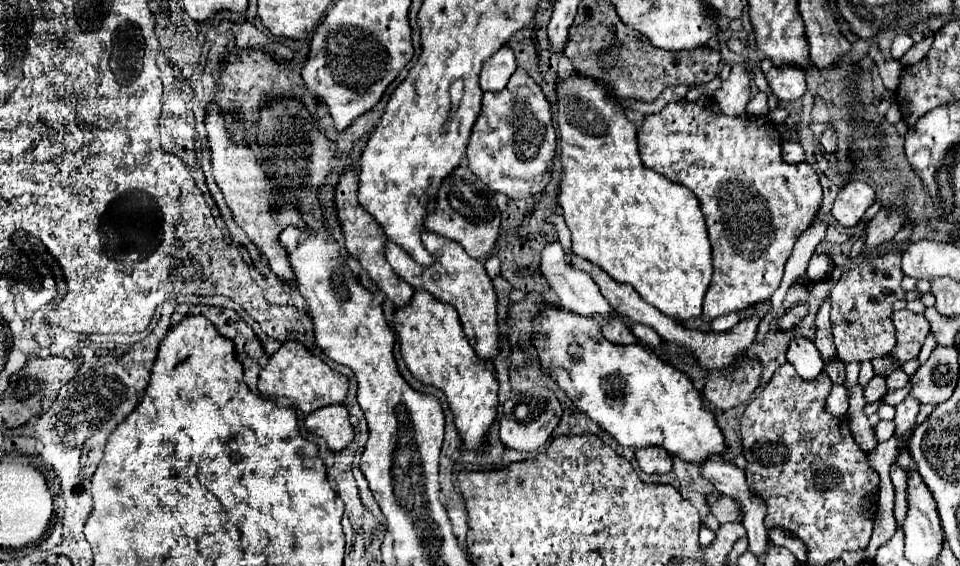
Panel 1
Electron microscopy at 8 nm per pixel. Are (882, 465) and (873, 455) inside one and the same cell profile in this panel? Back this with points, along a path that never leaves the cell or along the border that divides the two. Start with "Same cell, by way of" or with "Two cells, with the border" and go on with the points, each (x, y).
Same cell, by way of (877, 460)

